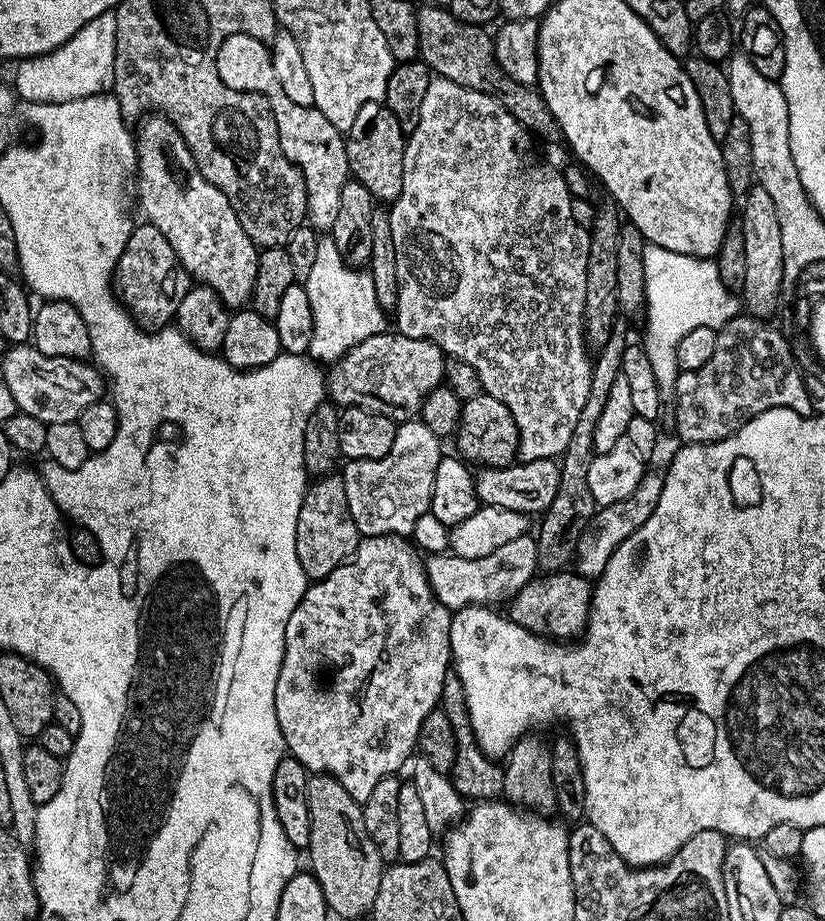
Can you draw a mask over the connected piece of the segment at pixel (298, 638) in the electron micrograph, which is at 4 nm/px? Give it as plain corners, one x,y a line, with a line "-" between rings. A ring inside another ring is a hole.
365,536
365,537
363,537
363,539
361,539
361,541
360,541
360,545
358,545
358,547
356,547
356,554
355,554
355,556
353,556
353,557
352,557
352,559
351,559
351,560
347,560
347,562
346,562
346,563
344,563
344,564
343,564
343,565
342,565
342,566
338,566
338,570
334,570
334,571
333,571
333,572
331,572
331,573
330,573
330,574
326,574
326,578
322,578
322,579
321,579
321,580
318,580
318,581
315,581
315,582
312,582
312,583
309,583
309,586
308,586
308,588
307,588
307,589
306,589
306,590
305,590
305,591
304,591
304,593
303,593
303,594
302,594
302,598
301,598
301,599
300,599
300,601
299,601
299,602
298,602
298,606
294,606
294,610
293,610
293,611
292,611
292,613
291,613
291,614
290,614
290,622
286,622
286,646
285,646
285,647
284,647
284,657
283,657
283,658
282,658
282,670
281,670
281,671
280,671
280,673
279,673
279,674
278,674
278,686
277,686
277,687
276,687
276,693
275,693
275,694
274,694
274,706
275,706
275,707
276,707
276,713
277,713
277,714
278,714
278,726
279,726
279,727
280,727
280,729
281,729
281,730
282,730
282,738
283,738
283,739
284,739
284,746
285,746
285,749
287,749
287,751
288,751
288,752
289,752
289,753
290,753
290,754
291,754
291,755
292,755
292,756
293,756
293,757
294,757
294,759
296,759
296,760
297,760
297,761
298,761
298,762
302,762
302,763
303,763
303,764
304,764
304,767
305,767
305,768
307,768
307,769
308,769
308,771
309,771
309,773
312,773
312,774
315,774
315,773
327,773
327,774
328,774
328,775
329,775
329,776
335,776
335,778
336,778
336,779
337,779
337,780
338,780
338,782
340,782
340,783
341,783
341,784
342,784
342,786
344,786
344,787
345,787
345,788
346,788
346,791
347,791
347,793
348,793
348,794
350,794
350,796
351,796
351,798
354,798
354,799
355,799
355,800
357,800
357,801
359,801
359,802
363,802
363,801
364,801
364,800
365,800
365,799
366,799
366,798
370,798
370,794
371,794
371,792
372,792
372,791
374,791
374,786
378,786
378,782
382,782
382,778
386,778
386,777
387,777
387,776
395,776
395,775
397,775
397,773
399,773
399,772
400,772
400,771
401,771
401,770
400,770
400,769
399,769
399,768
400,768
400,767
402,767
402,766
403,766
403,764
404,764
404,763
405,763
405,764
404,764
404,767
405,767
405,765
407,765
407,764
408,764
408,763
409,763
409,761
411,761
411,760
412,760
412,759
413,759
413,756
414,756
414,753
415,753
415,752
416,752
416,751
417,751
417,748
418,748
418,745
419,745
419,743
420,743
420,731
421,731
421,730
422,730
422,722
426,722
426,718
427,718
427,717
428,717
428,715
429,715
429,714
431,714
431,713
432,713
432,711
434,711
434,710
435,710
435,709
436,709
436,707
438,707
438,705
439,705
439,703
440,703
440,695
441,695
441,694
442,694
442,686
443,686
443,685
444,685
444,683
445,683
445,682
446,682
446,674
447,674
447,673
448,673
448,672
449,672
449,671
450,671
450,665
451,665
451,664
452,664
452,647
451,647
451,646
450,646
450,630
449,630
449,629
448,629
448,627
449,627
449,626
451,626
451,625
452,625
452,618
453,618
453,613
452,613
452,612
451,612
451,611
450,611
450,609
449,609
449,608
447,608
447,607
446,607
446,606
442,606
442,602
438,602
438,598
437,598
437,597
436,597
436,595
435,595
435,594
434,594
434,590
433,590
433,589
432,589
432,587
431,587
431,586
430,586
430,582
429,582
429,581
428,581
428,575
426,575
426,573
424,573
424,560
423,560
423,559
422,559
422,556
421,556
421,553
420,553
420,552
419,552
419,551
417,551
417,549
416,549
416,548
415,548
415,547
414,547
414,544
413,544
413,541
412,541
412,540
411,540
411,539
408,539
408,538
405,538
405,537
403,537
403,536

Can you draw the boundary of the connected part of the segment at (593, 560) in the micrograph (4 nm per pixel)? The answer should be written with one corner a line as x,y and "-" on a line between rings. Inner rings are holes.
648,470
640,479
640,485
634,490
634,494
630,494
630,498
622,498
622,502
597,507
594,518
590,518
586,530
582,530
582,538
576,547
575,571
589,578
602,575
606,570
606,562
610,562
610,554
614,554
614,550
618,550
618,546
622,546
622,542
626,542
626,538
630,538
630,534
634,534
634,530
638,530
638,526
642,526
642,522
650,518
650,514
654,514
658,498
662,498
663,485
664,472

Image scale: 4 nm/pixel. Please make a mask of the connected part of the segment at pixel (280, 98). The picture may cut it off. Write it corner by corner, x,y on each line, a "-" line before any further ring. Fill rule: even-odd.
230,34
226,42
218,50
216,59
218,78
230,90
239,92
258,92
270,102
270,110
274,114
274,122
278,126
278,138
282,142
282,154
292,164
300,168
302,178
306,182
307,223
317,233
327,233
334,225
338,209
341,207
342,188
350,179
348,171
348,145
345,137
314,106
297,106
290,102
290,97
282,90
278,82
278,73
274,70
272,49
265,41
250,38
250,34

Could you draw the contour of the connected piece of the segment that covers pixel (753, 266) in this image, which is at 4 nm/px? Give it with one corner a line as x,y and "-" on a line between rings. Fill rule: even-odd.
752,187
742,198
744,209
739,209
742,222
742,239
746,241
746,282
742,289
742,304
747,315
767,321
780,304
780,291
786,287
784,255
782,254
782,226
778,226
778,209
766,190

